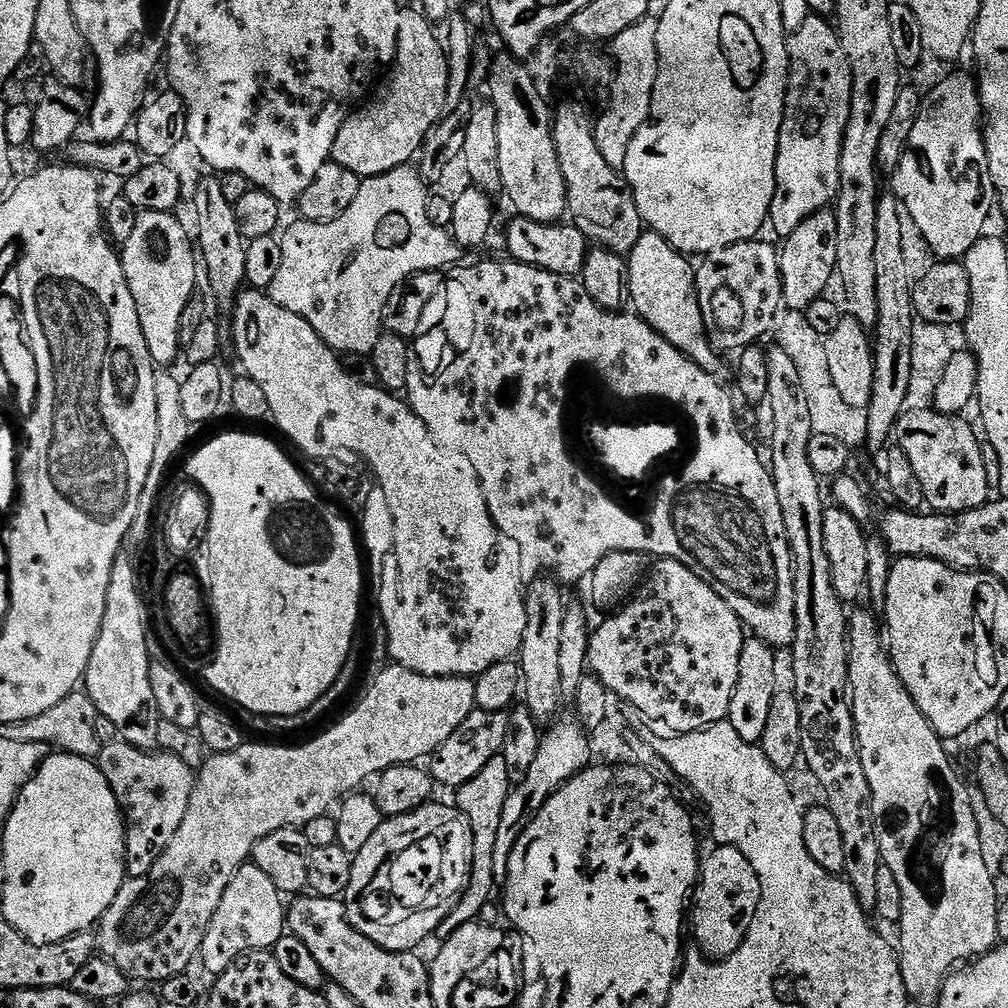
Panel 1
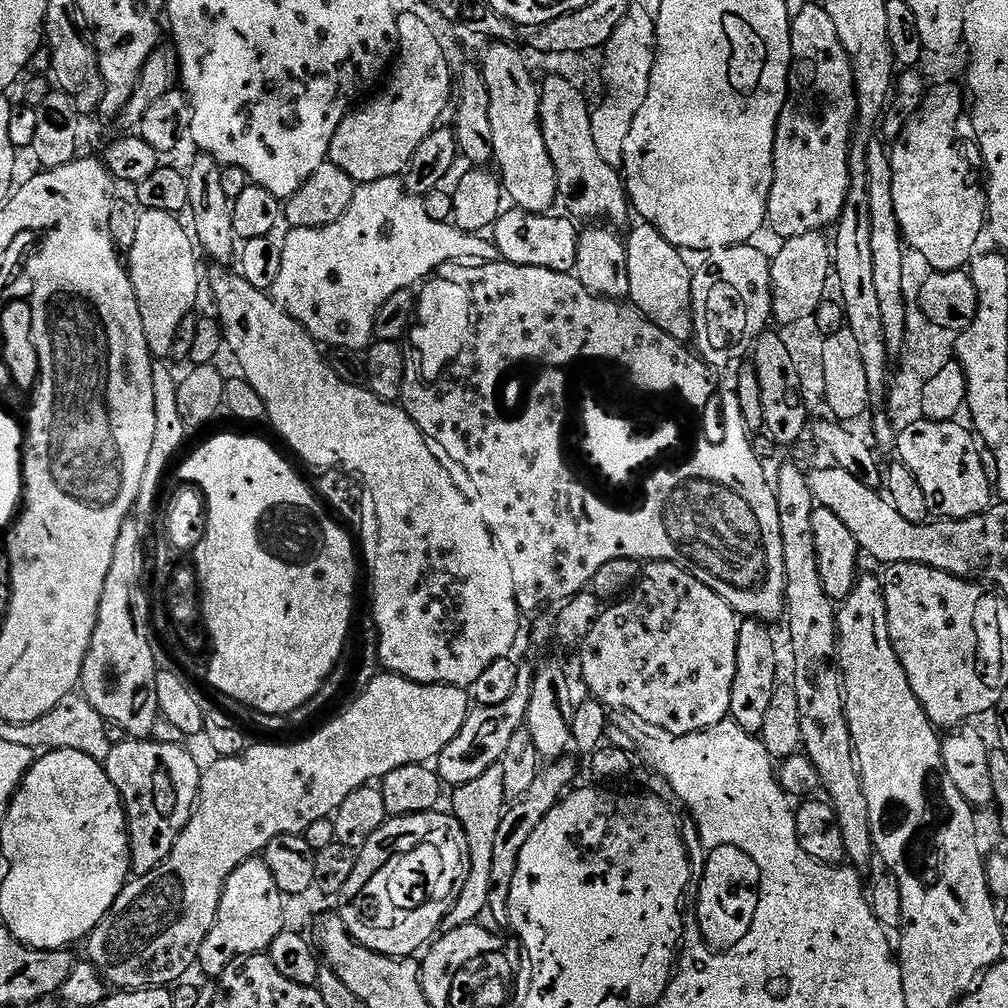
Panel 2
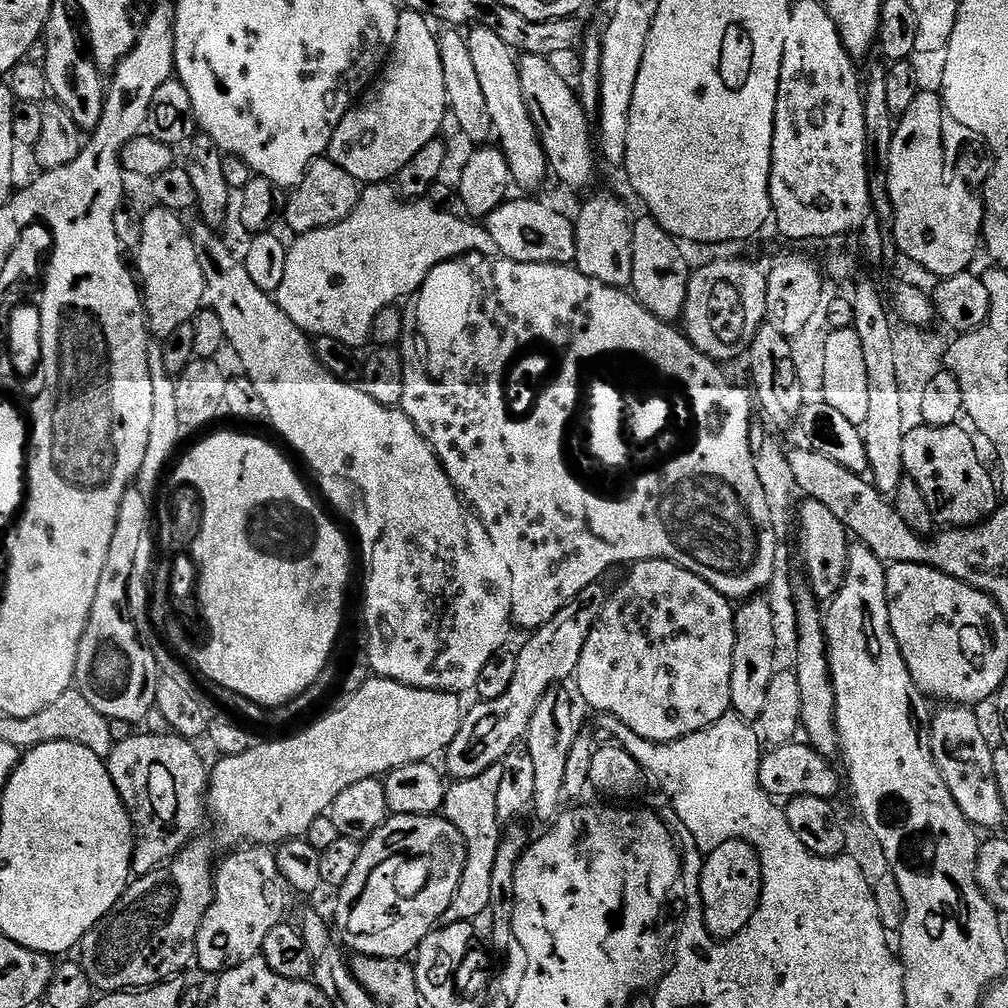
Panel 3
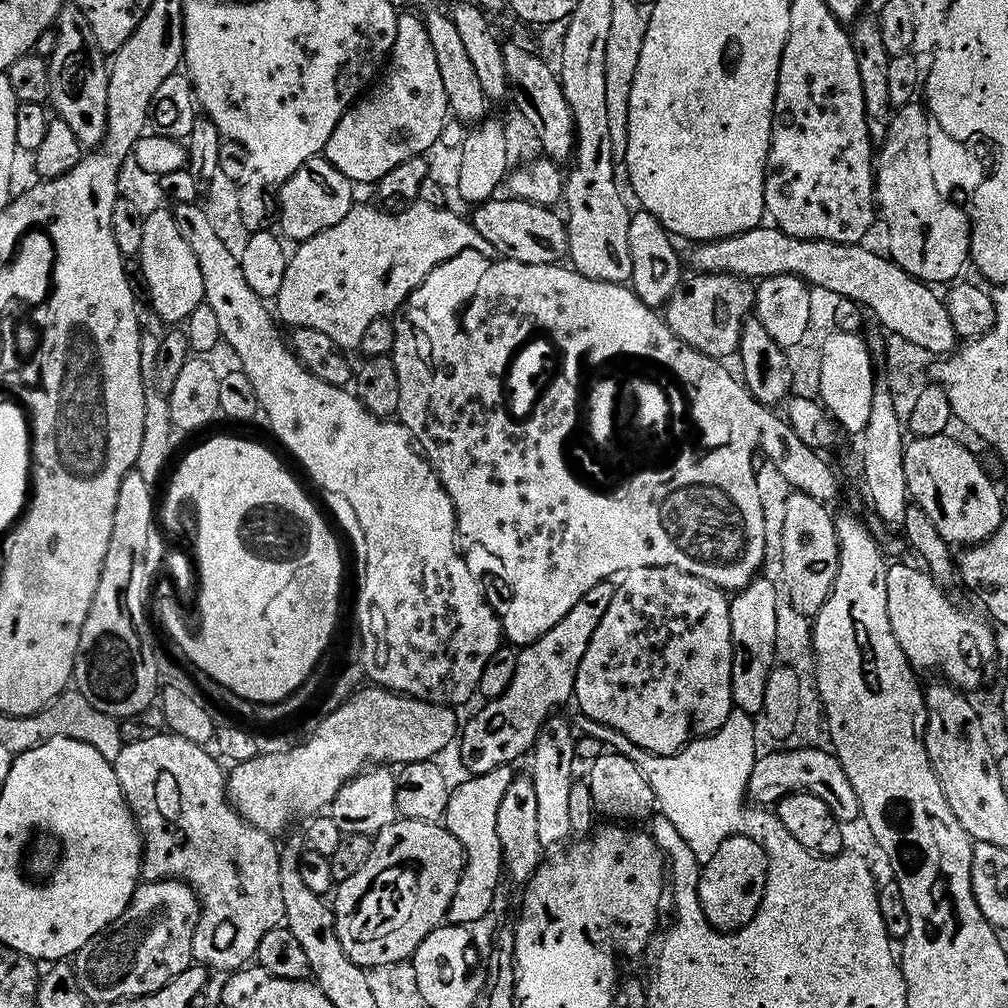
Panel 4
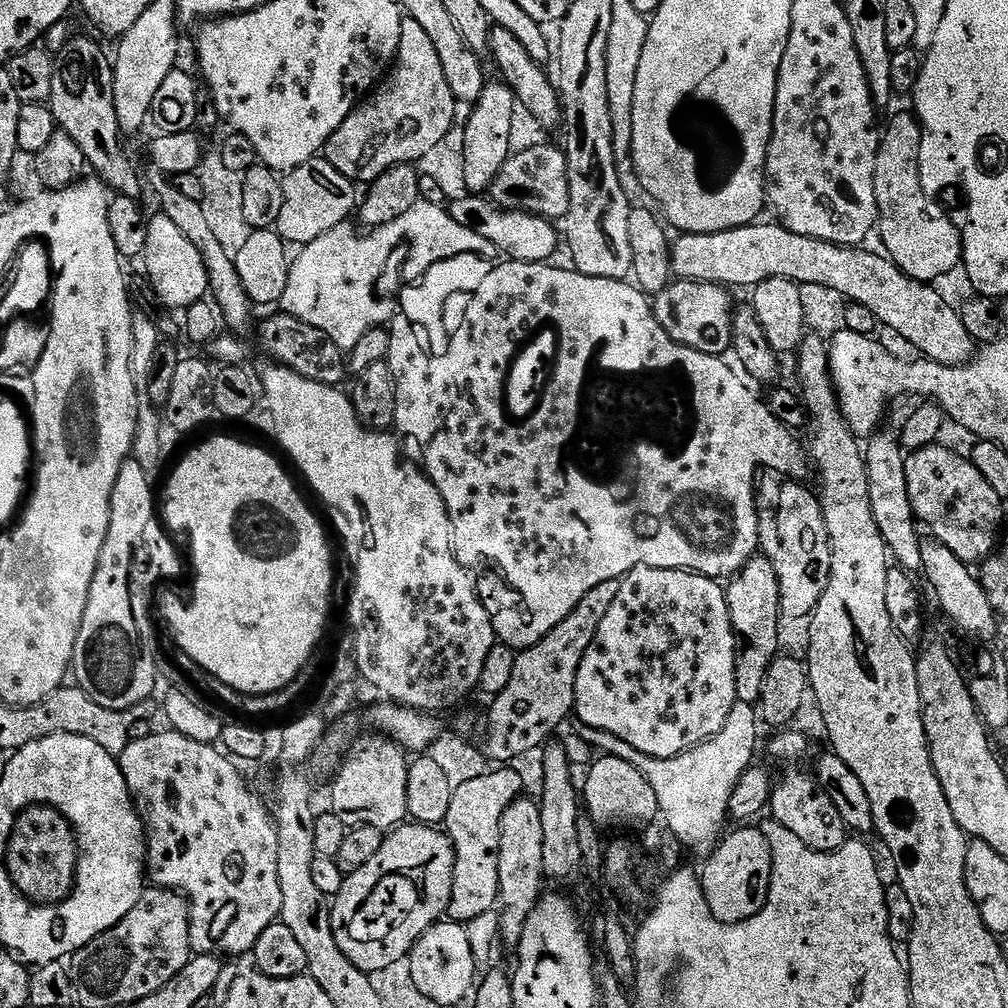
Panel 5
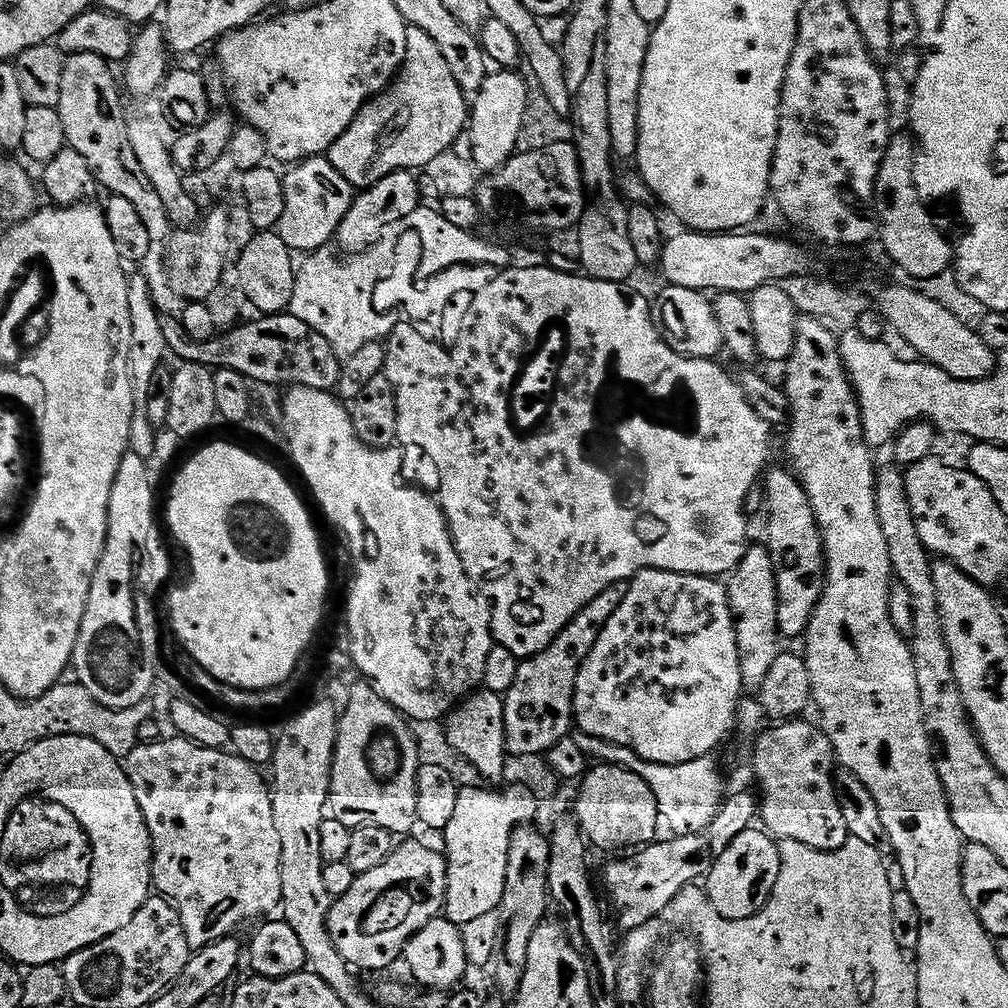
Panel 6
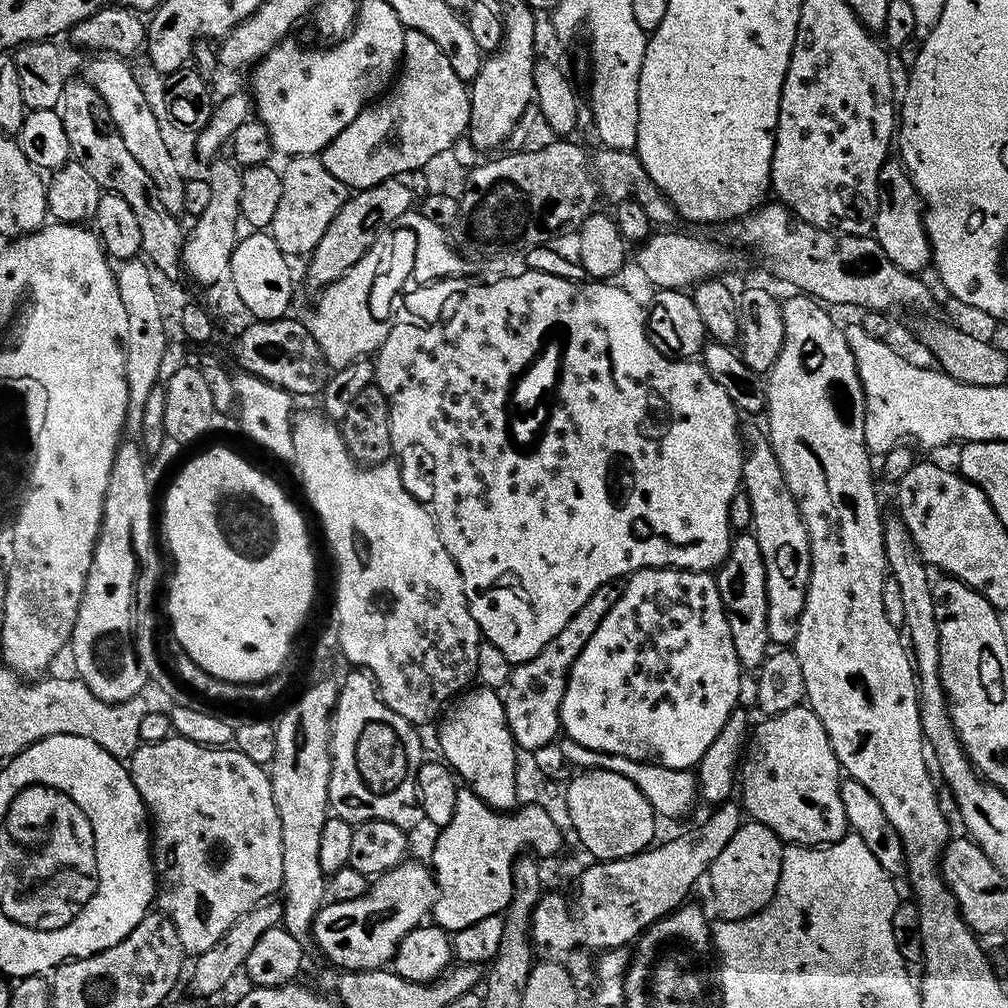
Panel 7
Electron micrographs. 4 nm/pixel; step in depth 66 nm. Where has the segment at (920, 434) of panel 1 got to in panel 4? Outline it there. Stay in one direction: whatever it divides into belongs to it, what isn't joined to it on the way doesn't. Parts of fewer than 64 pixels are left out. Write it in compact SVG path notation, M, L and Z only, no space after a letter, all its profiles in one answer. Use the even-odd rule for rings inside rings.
M952 434L913 439L904 449L904 469L911 503L926 510L930 522L938 526L938 534L942 534L950 546L984 544L998 530L998 526L1002 526L1006 512L1000 501L1000 492L996 489L997 481L984 469L981 457L976 457L966 445L959 444Z

